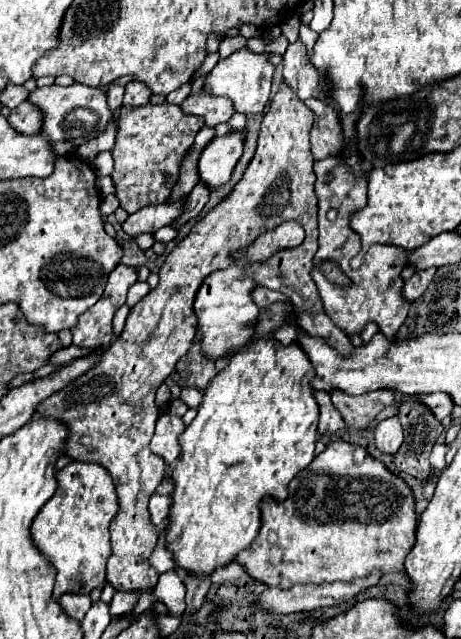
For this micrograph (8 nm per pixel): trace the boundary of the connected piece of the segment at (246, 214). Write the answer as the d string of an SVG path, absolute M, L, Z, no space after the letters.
M283 82L279 92L275 94L275 98L269 104L269 112L265 114L265 118L261 122L257 152L255 152L245 176L235 186L235 190L219 206L215 206L203 220L199 220L193 226L191 234L183 242L179 242L175 246L175 250L167 256L165 264L159 270L159 286L155 290L151 290L147 294L147 298L143 298L135 308L131 308L123 334L111 346L107 346L107 350L99 356L95 366L91 370L87 370L83 376L79 376L75 382L69 382L65 388L61 388L59 392L45 398L35 410L37 416L53 418L67 426L69 436L67 436L65 448L63 448L65 456L69 456L71 460L79 460L79 462L101 464L113 478L121 510L119 510L119 516L111 522L113 556L107 562L107 582L115 590L123 590L123 592L153 590L157 584L157 578L159 578L159 572L149 564L149 556L155 550L157 540L159 540L159 532L149 518L149 498L155 494L155 490L161 484L163 474L165 474L165 462L159 456L155 456L149 448L151 436L155 432L155 422L159 418L159 410L155 406L155 394L157 394L157 388L165 382L165 378L173 372L177 360L183 354L187 354L187 350L191 348L191 344L195 340L197 316L193 312L193 300L195 300L195 294L197 294L201 282L205 280L205 276L209 276L211 272L215 272L219 268L229 266L231 250L245 248L259 234L269 232L271 228L275 228L281 222L297 220L305 228L303 244L299 248L277 252L263 264L249 266L249 272L261 286L279 290L291 298L291 304L293 304L295 316L297 316L297 324L307 334L325 338L327 344L337 348L337 352L341 352L341 354L349 354L353 350L353 344L349 342L347 334L339 326L335 326L335 322L329 316L325 316L319 290L317 290L315 282L311 280L313 256L317 252L317 196L313 192L315 174L313 174L313 156L311 156L311 148L309 148L311 126L313 126L313 112Z

